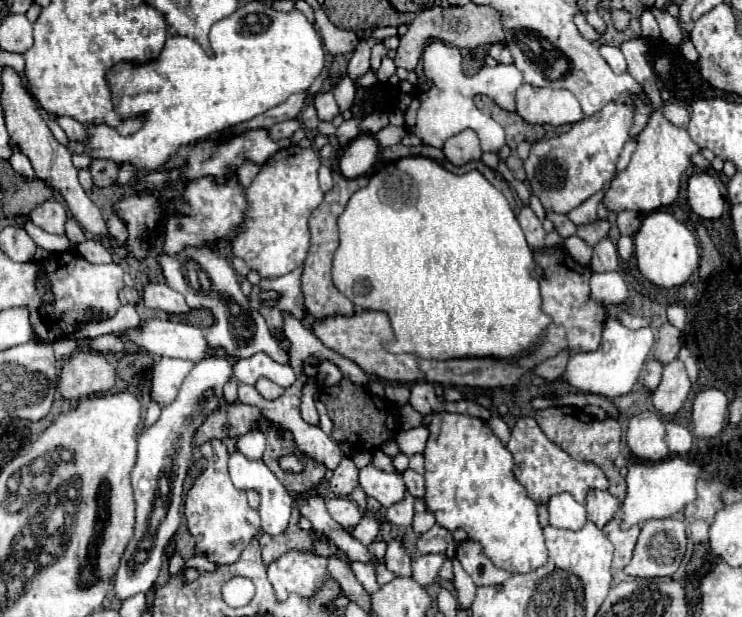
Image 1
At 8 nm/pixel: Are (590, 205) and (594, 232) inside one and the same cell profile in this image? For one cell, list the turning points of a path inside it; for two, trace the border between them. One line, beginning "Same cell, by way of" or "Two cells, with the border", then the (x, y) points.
Two cells, with the border (576, 227), (580, 225), (587, 225), (593, 223), (594, 221), (597, 221), (599, 219)

